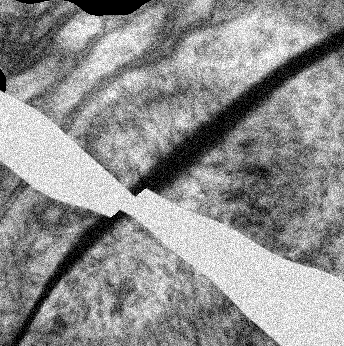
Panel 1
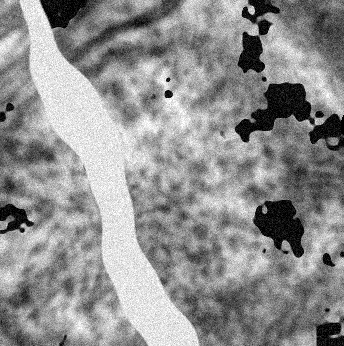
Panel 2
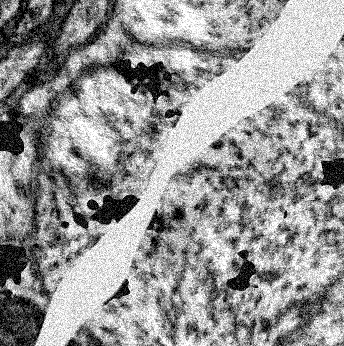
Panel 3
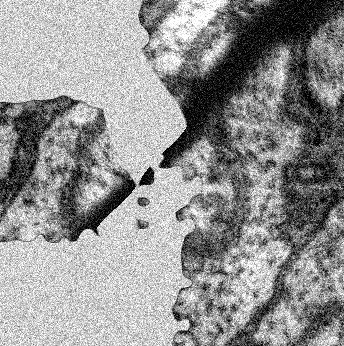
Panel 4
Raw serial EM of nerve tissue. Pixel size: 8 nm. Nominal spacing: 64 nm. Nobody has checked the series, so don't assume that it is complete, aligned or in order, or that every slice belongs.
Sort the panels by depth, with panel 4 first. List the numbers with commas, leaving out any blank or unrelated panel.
4, 1, 2, 3

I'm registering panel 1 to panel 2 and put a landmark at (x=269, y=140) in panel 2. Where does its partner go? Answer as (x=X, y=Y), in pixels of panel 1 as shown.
(x=273, y=118)

